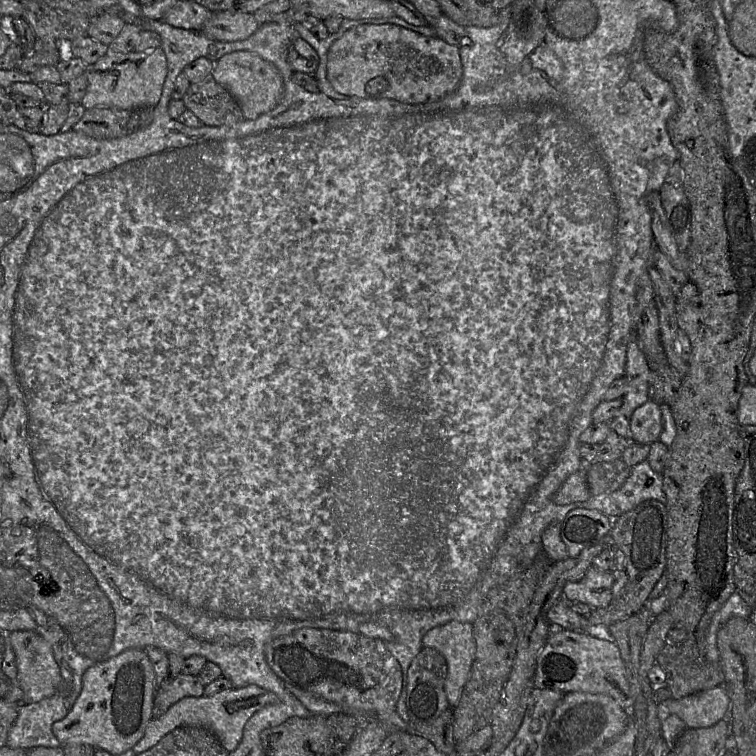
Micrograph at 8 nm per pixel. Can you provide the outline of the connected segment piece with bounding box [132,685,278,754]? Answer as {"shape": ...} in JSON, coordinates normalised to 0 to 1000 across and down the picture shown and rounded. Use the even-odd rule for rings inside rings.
{"shape":[[[340,906],[308,910],[280,921],[245,922],[231,930],[208,951],[194,958],[189,975],[175,989],[180,997],[192,995],[205,987],[218,972],[239,960],[269,962],[284,971],[302,996],[310,993],[320,979],[323,960],[327,954],[348,935],[362,931],[366,921]]]}

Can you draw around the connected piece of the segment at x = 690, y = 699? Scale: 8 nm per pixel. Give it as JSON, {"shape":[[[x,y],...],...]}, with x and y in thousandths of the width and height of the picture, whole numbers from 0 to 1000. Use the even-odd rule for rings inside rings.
{"shape":[[[947,907],[901,925],[881,925],[872,933],[877,944],[896,946],[909,963],[933,963],[964,947],[966,922],[958,907]]]}

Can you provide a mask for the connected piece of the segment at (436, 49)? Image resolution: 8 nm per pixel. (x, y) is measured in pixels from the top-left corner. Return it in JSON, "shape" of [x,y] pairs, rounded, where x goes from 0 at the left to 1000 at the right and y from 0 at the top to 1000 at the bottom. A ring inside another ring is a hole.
{"shape":[[[521,32],[470,34],[440,56],[434,67],[433,103],[446,122],[460,127],[560,138],[601,122],[611,101],[606,61]]]}

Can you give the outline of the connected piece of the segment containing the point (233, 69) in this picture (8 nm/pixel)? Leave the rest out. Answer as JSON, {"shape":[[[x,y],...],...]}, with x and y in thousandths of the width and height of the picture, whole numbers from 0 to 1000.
{"shape":[[[310,67],[283,83],[284,106],[312,131],[324,157],[337,157],[362,144],[376,124],[376,107],[370,94],[341,71],[331,67]]]}

